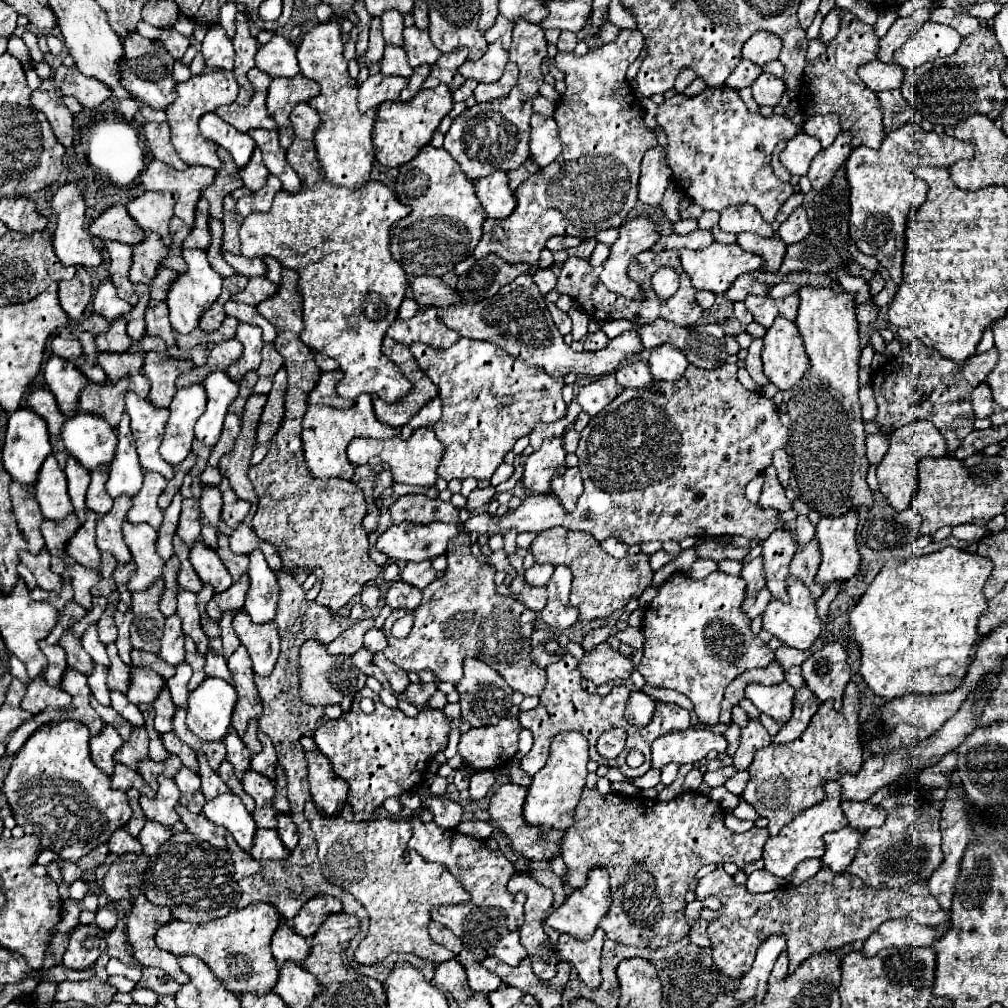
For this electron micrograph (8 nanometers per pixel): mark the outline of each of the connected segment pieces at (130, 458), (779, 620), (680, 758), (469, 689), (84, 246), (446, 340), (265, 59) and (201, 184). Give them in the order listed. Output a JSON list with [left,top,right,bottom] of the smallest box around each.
[[106,413,142,497],[762,577,820,649],[652,729,728,769],[456,659,512,727],[52,183,102,267],[386,307,460,349],[256,35,300,77],[140,161,214,229]]

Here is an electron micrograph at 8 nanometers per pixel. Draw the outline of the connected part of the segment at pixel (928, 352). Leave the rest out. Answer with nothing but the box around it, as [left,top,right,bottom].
[872,343,998,453]

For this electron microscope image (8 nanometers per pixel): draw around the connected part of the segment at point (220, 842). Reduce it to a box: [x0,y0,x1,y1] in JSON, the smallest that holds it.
[176,805,226,849]

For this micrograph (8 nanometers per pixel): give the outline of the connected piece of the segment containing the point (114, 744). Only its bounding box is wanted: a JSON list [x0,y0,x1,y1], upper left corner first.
[90,727,122,775]

